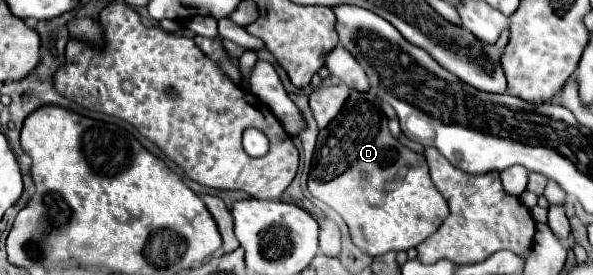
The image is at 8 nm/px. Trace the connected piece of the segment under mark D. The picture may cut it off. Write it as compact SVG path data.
M350 92L340 114L320 130L314 160L308 174L310 194L344 218L354 246L368 256L416 248L448 216L448 204L430 180L426 158L404 148L390 134L374 92Z

